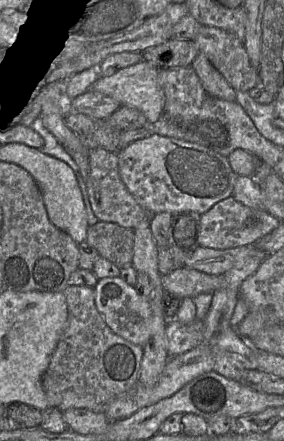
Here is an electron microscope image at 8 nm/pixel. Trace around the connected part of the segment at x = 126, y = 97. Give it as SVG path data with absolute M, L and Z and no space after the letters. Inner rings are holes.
M142 59L111 76L100 76L89 90L110 96L122 106L136 108L147 119L147 125L152 126L165 106L159 71L160 68Z

